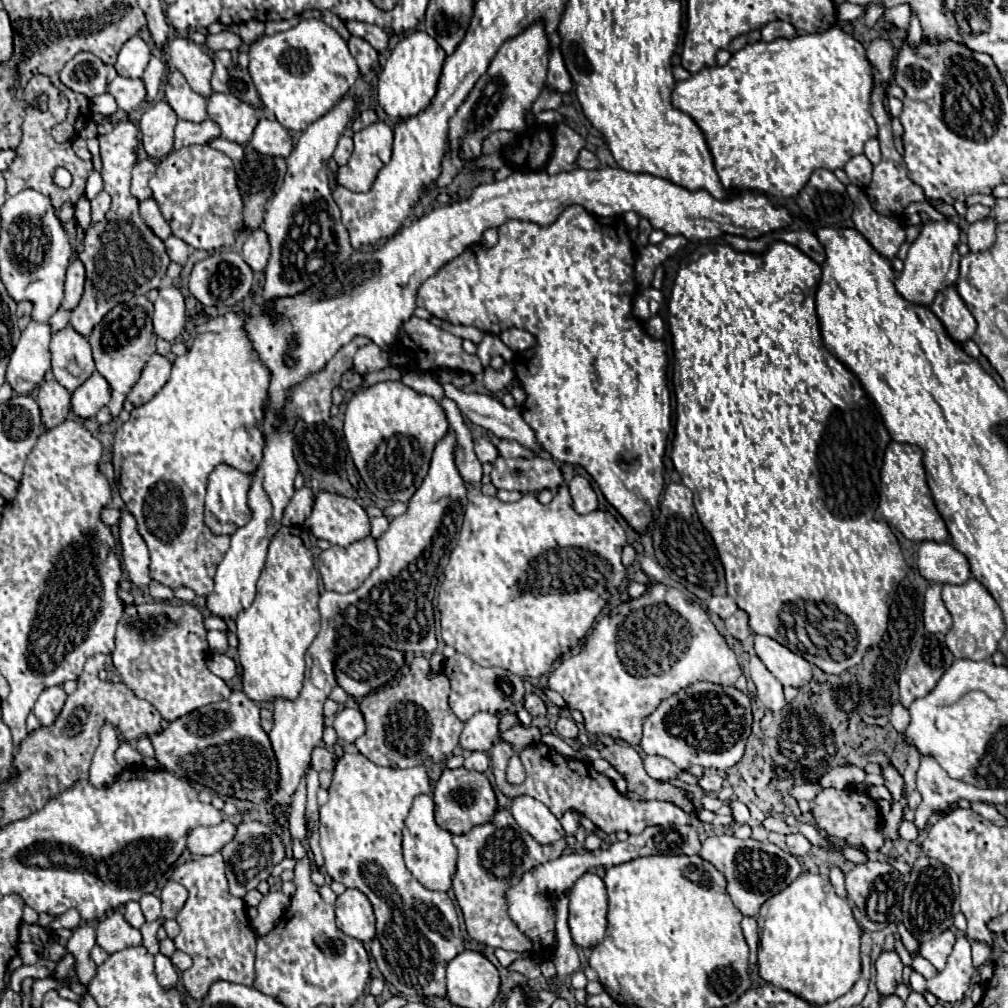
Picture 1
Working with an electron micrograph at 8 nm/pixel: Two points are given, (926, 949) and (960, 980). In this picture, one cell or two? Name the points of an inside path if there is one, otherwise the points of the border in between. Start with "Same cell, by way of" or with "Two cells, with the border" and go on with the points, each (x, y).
Two cells, with the border (939, 972), (942, 972), (942, 970), (944, 970), (944, 968), (946, 967), (947, 959), (950, 957), (954, 944), (956, 943), (957, 934)

